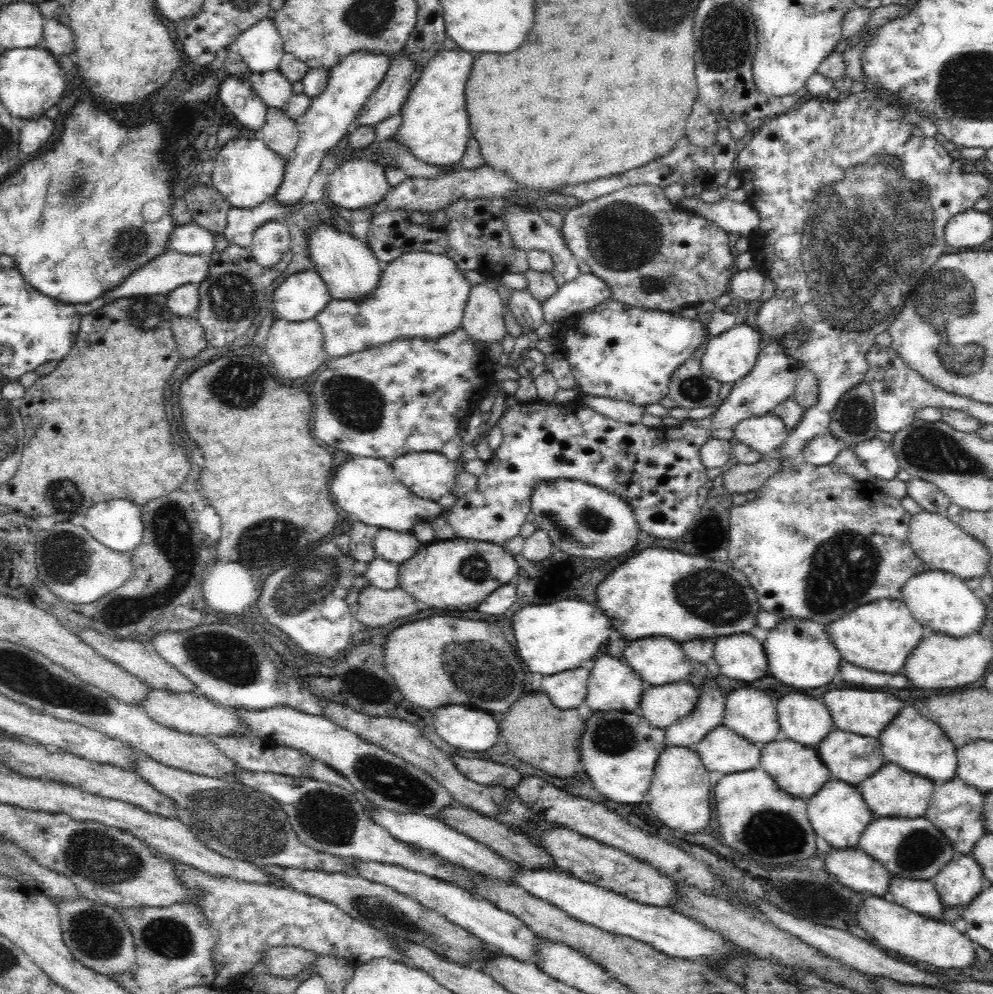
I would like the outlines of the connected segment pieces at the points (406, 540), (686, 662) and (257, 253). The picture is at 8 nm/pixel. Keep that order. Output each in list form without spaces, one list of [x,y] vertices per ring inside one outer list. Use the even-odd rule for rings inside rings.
[[[380,528],[374,536],[375,555],[386,561],[402,565],[414,557],[422,545],[410,532],[401,532]]]
[[[670,638],[636,640],[626,648],[624,656],[630,668],[647,686],[685,681],[692,666],[695,666],[686,656],[681,643]]]
[[[268,221],[254,231],[250,244],[251,257],[267,269],[280,262],[287,255],[290,233],[286,223]]]

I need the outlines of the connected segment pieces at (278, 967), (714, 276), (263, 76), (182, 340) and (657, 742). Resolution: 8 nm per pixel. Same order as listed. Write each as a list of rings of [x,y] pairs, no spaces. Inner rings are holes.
[[[274,947],[267,950],[261,960],[270,970],[270,975],[284,978],[292,977],[317,962],[314,953],[300,947]]]
[[[629,186],[567,209],[561,233],[576,260],[588,264],[590,272],[608,286],[609,298],[641,309],[672,312],[680,306],[714,301],[729,290],[731,278],[737,272],[727,232],[669,201],[659,186]]]
[[[278,70],[253,73],[248,80],[253,91],[256,91],[267,107],[282,110],[287,100],[293,95],[291,82],[284,78]]]
[[[192,312],[190,316],[172,316],[171,329],[181,358],[192,358],[200,350],[207,347],[202,326],[198,323],[196,313]]]
[[[592,710],[592,715],[585,722],[586,730],[580,736],[578,752],[584,770],[588,772],[588,777],[598,792],[608,800],[620,804],[638,804],[647,800],[656,761],[659,754],[662,754],[667,747],[664,743],[665,731],[650,726],[639,711],[624,713],[618,710]]]

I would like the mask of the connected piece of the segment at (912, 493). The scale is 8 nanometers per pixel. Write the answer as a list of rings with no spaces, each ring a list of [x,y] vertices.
[[[919,478],[907,482],[907,496],[912,498],[921,511],[946,516],[951,501],[934,484]]]

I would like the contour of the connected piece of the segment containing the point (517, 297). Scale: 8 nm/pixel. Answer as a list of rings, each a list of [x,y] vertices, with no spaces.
[[[526,289],[523,291],[513,290],[508,306],[526,334],[538,330],[545,322],[541,302],[536,300]]]

